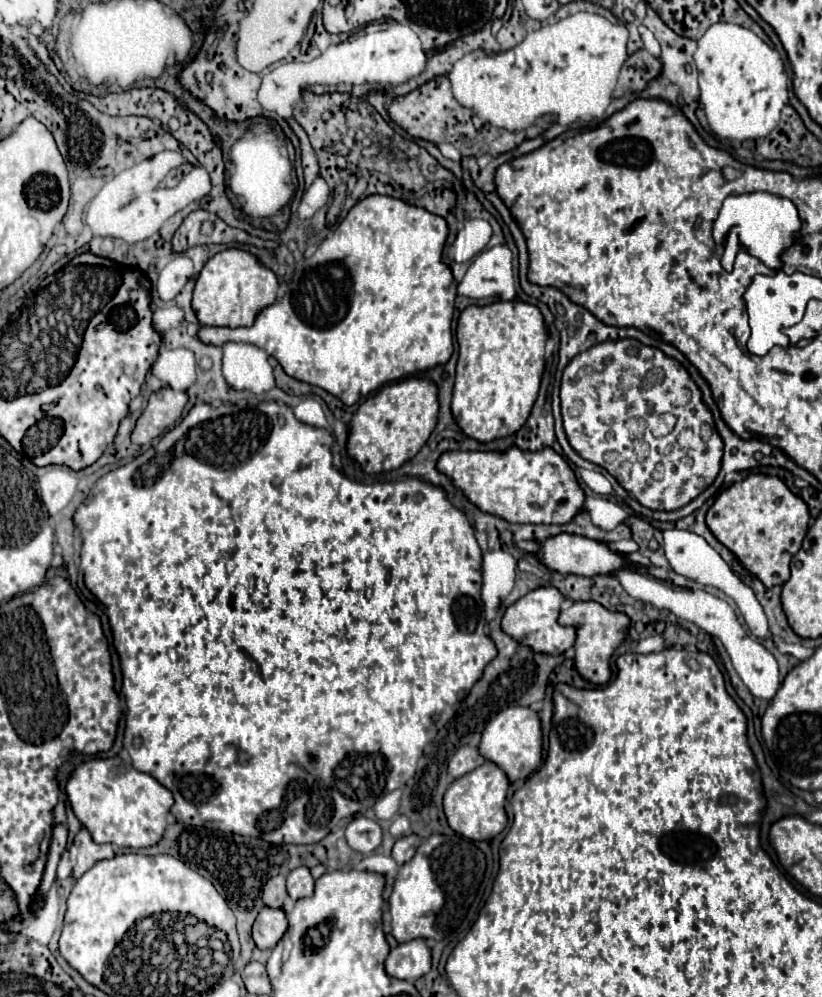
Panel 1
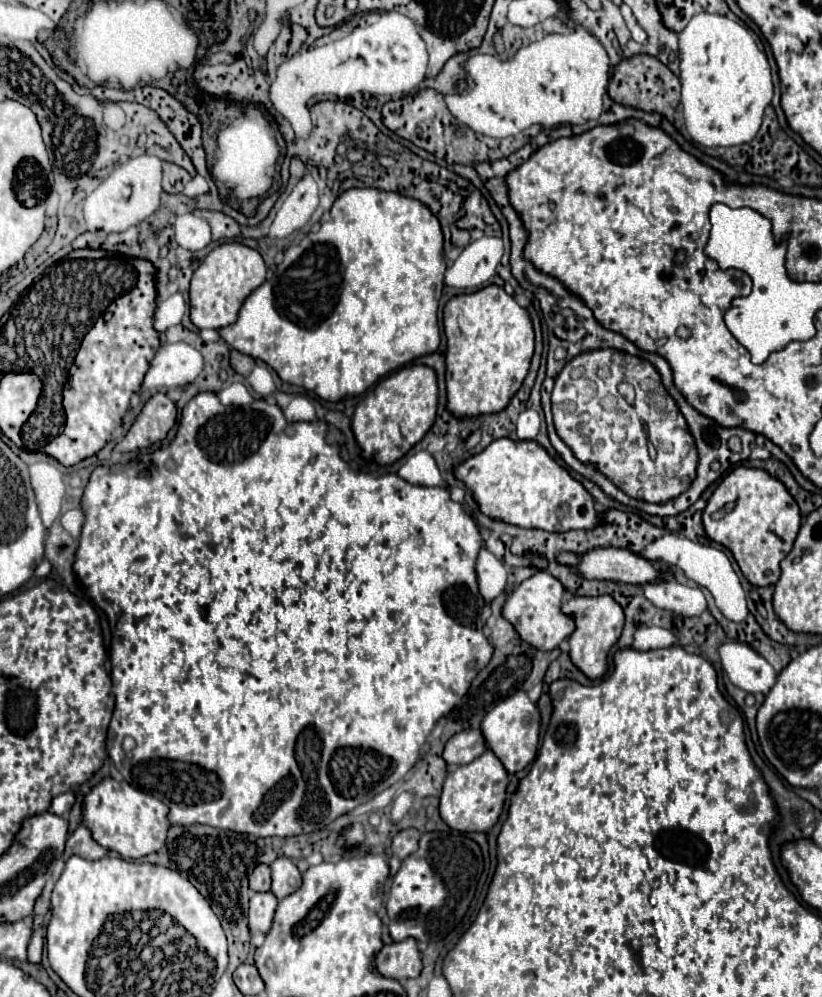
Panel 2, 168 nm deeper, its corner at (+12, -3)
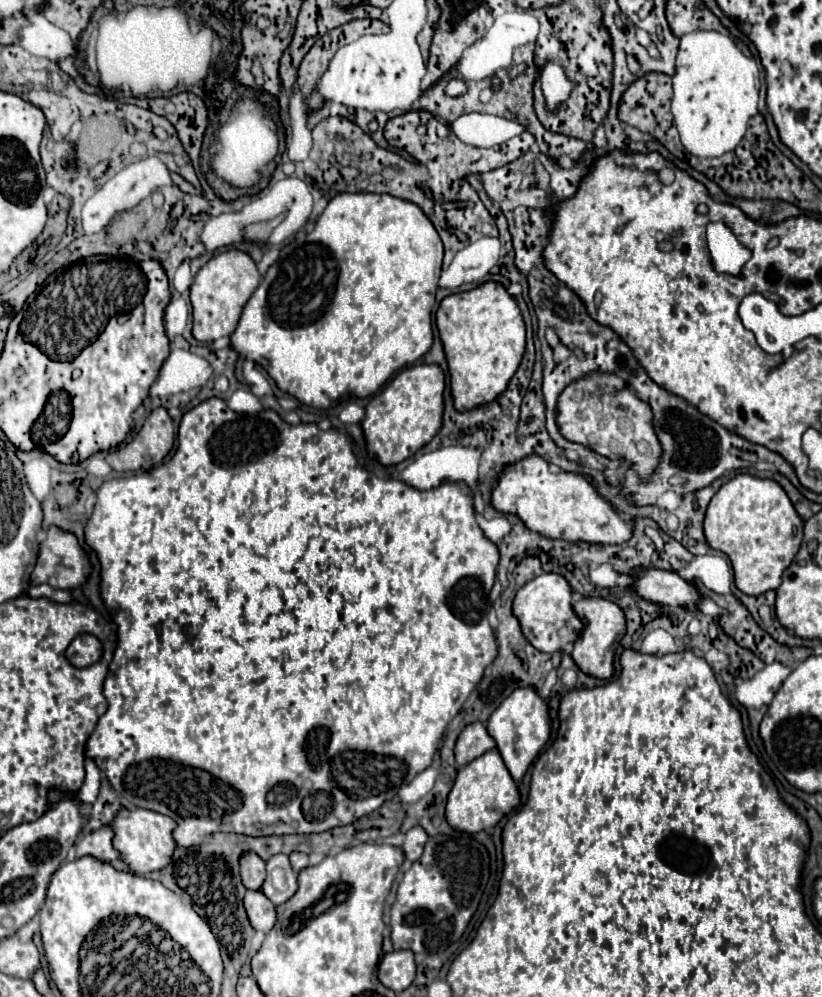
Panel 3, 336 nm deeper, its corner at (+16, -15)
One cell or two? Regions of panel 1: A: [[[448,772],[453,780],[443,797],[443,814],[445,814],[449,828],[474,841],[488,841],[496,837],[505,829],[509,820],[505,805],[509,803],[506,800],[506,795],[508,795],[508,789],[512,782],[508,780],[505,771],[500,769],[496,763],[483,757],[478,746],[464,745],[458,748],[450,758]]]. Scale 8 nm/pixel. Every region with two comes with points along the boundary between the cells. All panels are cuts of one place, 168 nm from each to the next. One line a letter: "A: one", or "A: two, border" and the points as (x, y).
A: two, border (487, 760), (470, 770), (453, 779)

